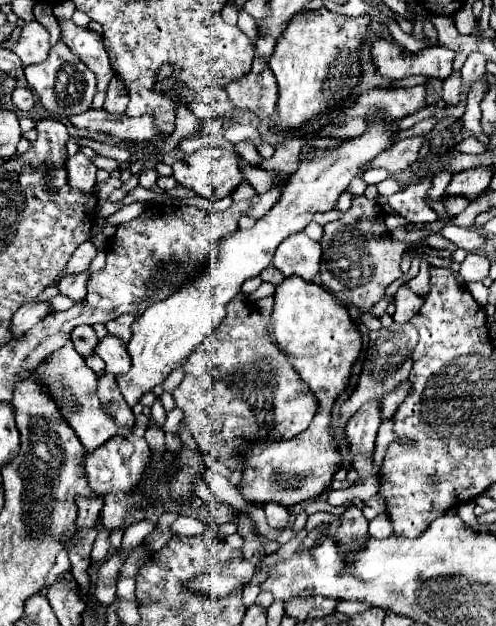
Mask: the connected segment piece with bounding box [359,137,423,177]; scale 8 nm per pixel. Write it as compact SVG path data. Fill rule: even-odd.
M409 137L409 139L403 139L403 141L393 143L387 151L383 151L377 159L373 159L373 163L365 165L361 169L361 173L359 173L359 177L367 169L373 169L373 167L383 167L389 173L399 173L399 171L411 167L411 163L417 161L417 155L419 155L421 145L423 145L423 137Z

